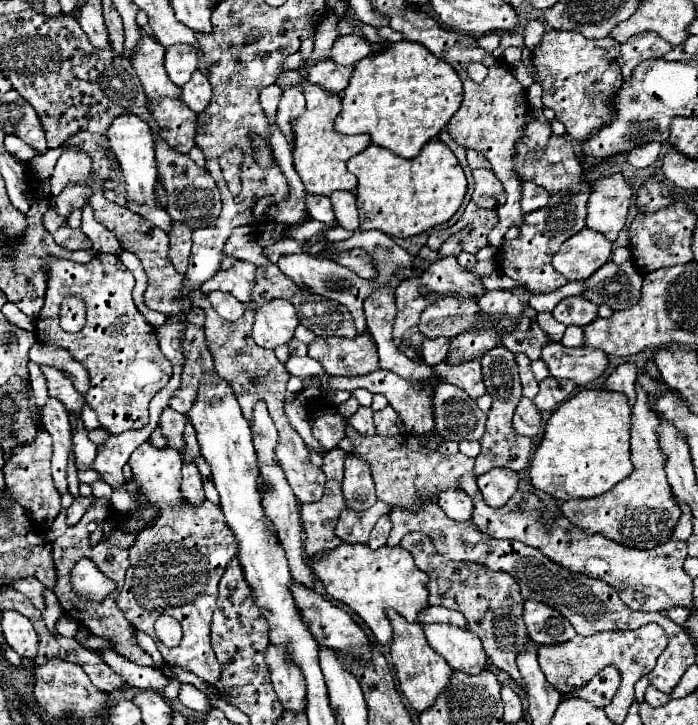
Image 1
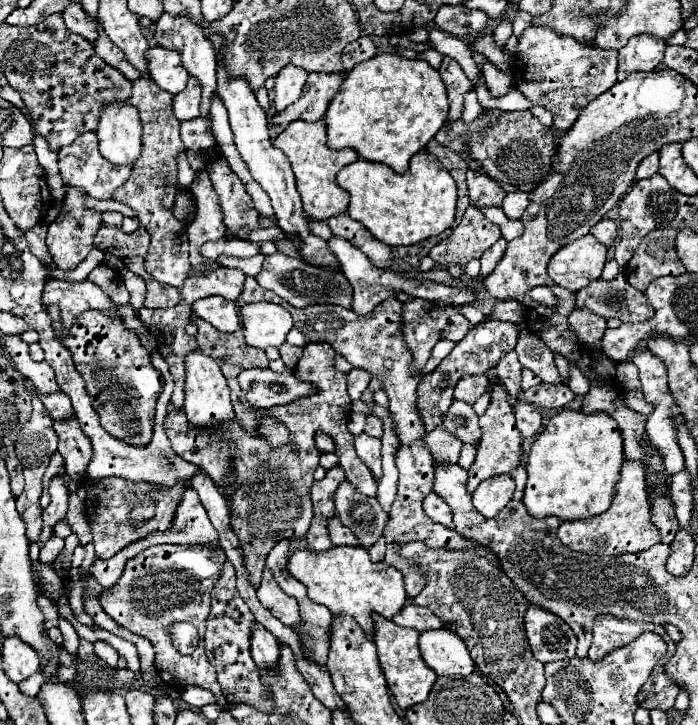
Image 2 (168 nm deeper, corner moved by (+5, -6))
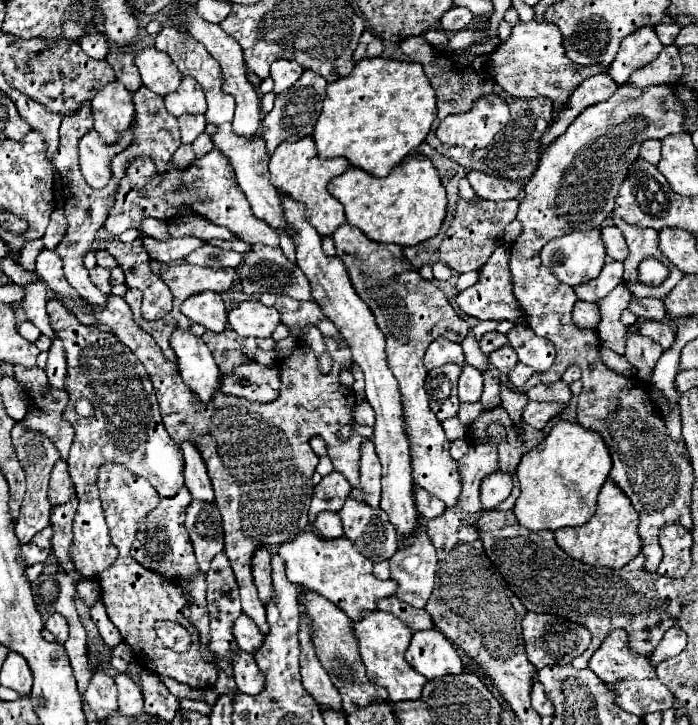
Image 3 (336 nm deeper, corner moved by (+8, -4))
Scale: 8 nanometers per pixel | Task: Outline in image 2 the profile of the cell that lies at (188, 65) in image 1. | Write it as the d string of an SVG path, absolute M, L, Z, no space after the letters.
M157 46L157 48L149 48L145 58L147 58L147 66L149 66L149 78L161 90L175 96L185 88L189 74L185 74L185 68L181 66L177 52Z

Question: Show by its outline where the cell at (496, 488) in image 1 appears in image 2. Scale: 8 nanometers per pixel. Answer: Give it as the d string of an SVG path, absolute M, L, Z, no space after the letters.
M491 476L483 480L473 492L473 506L485 516L493 518L501 512L515 492L515 480L511 476Z

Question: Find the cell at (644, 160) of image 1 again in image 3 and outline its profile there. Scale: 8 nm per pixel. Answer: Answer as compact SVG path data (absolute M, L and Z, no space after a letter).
M646 140L640 148L640 158L644 158L650 164L658 164L658 160L660 160L660 142L658 140Z

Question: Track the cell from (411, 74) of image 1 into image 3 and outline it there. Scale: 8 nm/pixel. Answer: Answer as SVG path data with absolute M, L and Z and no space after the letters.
M366 58L356 62L354 70L338 78L328 86L322 114L314 128L314 140L316 150L320 158L336 158L344 156L350 160L352 166L358 166L372 176L386 176L390 174L402 160L420 146L428 132L432 122L436 120L436 94L422 70L422 64L418 62L400 62L400 60L388 60L388 58Z

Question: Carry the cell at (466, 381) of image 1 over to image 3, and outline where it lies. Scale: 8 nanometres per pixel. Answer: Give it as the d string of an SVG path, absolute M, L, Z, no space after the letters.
M464 366L460 380L458 380L458 398L460 402L478 402L480 394L482 394L482 372L472 368L472 366Z

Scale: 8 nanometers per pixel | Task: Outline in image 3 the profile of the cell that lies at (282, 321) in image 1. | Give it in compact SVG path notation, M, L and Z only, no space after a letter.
M246 300L228 312L228 322L240 336L270 338L280 324L280 316L278 310L262 306L258 300Z

